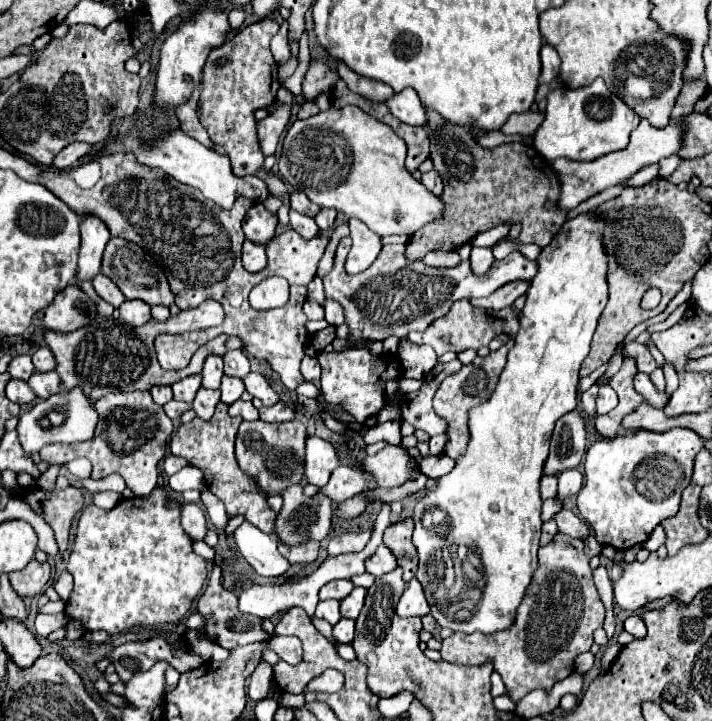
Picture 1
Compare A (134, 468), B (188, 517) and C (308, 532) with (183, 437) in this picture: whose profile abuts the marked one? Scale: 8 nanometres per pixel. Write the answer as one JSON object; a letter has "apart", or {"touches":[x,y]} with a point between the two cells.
{"A":{"touches":[168,441]},"B":"apart","C":{"touches":[274,523]}}

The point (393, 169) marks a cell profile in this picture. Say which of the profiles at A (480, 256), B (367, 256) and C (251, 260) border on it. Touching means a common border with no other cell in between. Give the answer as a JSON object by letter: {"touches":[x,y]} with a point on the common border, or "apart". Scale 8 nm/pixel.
{"A":"apart","B":{"touches":[366,225]},"C":"apart"}

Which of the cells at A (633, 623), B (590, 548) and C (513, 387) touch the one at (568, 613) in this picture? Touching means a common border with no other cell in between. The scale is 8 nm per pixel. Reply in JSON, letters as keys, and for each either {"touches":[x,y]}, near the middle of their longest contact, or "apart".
{"A":"apart","B":{"touches":[584,551]},"C":{"touches":[516,609]}}

